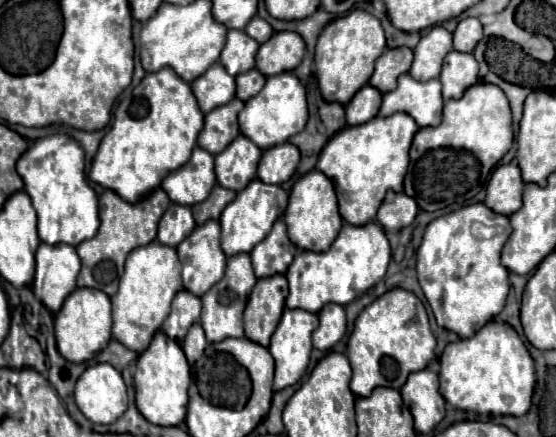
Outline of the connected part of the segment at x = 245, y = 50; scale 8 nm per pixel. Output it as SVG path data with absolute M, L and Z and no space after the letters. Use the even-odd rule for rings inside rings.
M229 30L219 62L227 68L231 76L237 76L255 66L257 50L259 50L259 44L251 40L243 30Z

